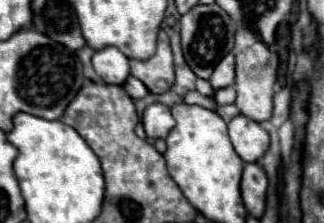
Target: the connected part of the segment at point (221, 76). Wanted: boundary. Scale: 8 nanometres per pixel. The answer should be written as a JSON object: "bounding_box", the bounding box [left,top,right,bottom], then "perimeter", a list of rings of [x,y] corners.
{"bounding_box":[210,55,236,91],"perimeter":[[[228,55],[228,57],[224,57],[224,59],[216,65],[216,69],[214,69],[212,77],[210,77],[212,89],[218,91],[218,89],[222,89],[222,87],[234,85],[234,75],[236,75],[236,73],[234,73],[234,57]]]}

